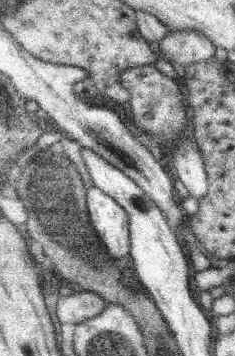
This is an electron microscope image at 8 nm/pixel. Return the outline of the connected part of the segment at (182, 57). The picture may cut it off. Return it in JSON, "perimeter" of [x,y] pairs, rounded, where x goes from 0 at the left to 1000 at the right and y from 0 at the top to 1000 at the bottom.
{"perimeter":[[[732,87],[677,121],[685,149],[779,188],[885,169],[919,152],[919,126],[855,90]]]}

